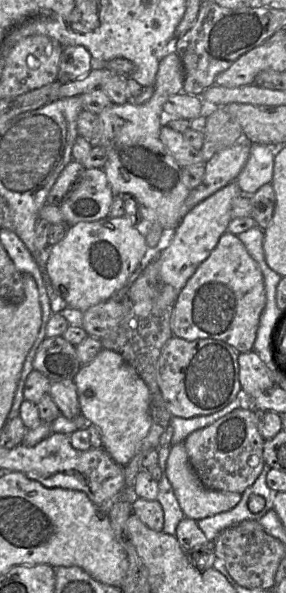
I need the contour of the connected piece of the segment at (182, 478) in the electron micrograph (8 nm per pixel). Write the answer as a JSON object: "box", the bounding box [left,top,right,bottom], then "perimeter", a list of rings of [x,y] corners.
{"box":[166,443,241,521],"perimeter":[[[183,443],[171,447],[166,470],[185,517],[195,521],[231,510],[241,500],[240,493],[206,488],[194,473]]]}

